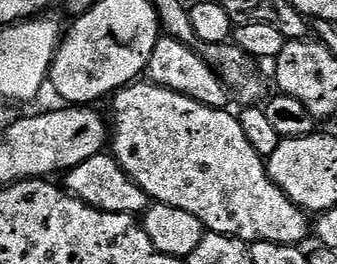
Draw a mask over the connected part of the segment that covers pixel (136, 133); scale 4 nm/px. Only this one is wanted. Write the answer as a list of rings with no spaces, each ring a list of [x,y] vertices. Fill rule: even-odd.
[[[139,80],[131,85],[126,86],[122,90],[118,91],[117,94],[113,95],[112,101],[109,103],[110,106],[110,114],[108,113],[108,122],[112,127],[112,157],[115,158],[118,162],[118,167],[120,167],[127,175],[135,182],[139,188],[146,193],[147,196],[150,197],[154,202],[163,202],[164,204],[168,204],[172,208],[184,208],[184,212],[192,212],[192,216],[196,216],[196,220],[200,220],[202,225],[206,227],[207,231],[211,234],[223,234],[224,236],[232,236],[233,238],[239,238],[241,242],[245,242],[247,244],[253,244],[255,242],[271,242],[272,244],[284,244],[285,246],[298,246],[302,244],[302,241],[305,240],[306,237],[311,237],[312,234],[312,222],[308,219],[307,211],[301,210],[300,207],[297,206],[292,200],[288,200],[286,196],[284,196],[284,192],[280,192],[280,188],[270,179],[269,174],[266,173],[266,162],[258,153],[256,152],[256,148],[252,148],[252,144],[248,144],[248,136],[244,136],[244,128],[240,128],[240,124],[238,123],[237,117],[232,113],[229,114],[229,109],[219,108],[216,106],[205,106],[204,104],[200,104],[196,100],[192,100],[188,96],[184,96],[180,92],[172,92],[168,88],[164,88],[163,86],[155,86],[146,80]]]

